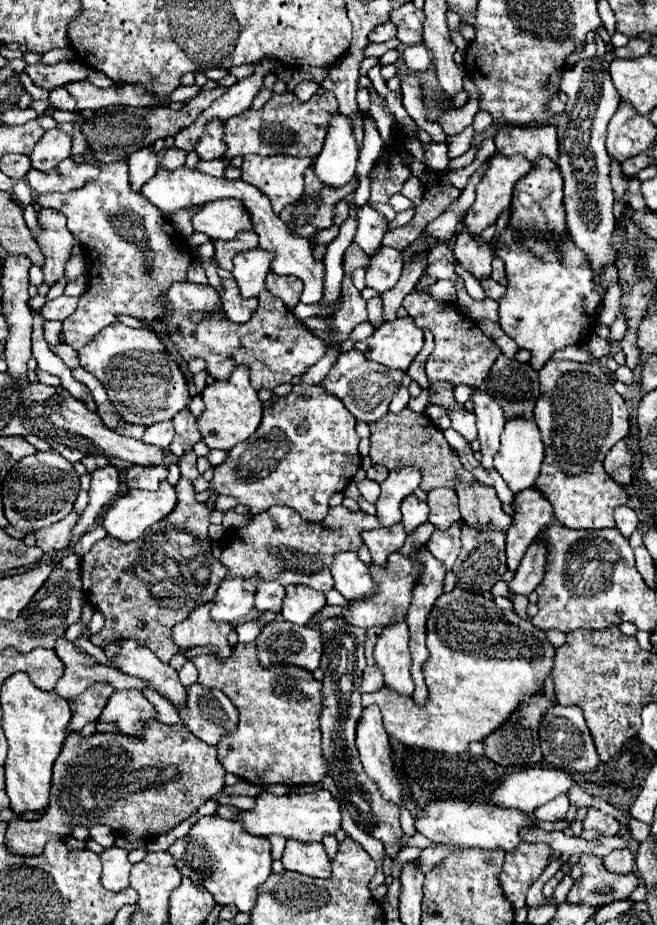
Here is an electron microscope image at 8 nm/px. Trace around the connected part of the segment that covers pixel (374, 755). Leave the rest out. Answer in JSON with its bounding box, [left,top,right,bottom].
[355,705,405,805]

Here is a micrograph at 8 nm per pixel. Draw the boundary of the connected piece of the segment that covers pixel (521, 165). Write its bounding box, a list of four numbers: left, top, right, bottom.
[463,153,531,235]

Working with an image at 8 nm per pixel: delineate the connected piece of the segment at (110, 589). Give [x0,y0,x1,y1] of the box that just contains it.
[81,477,229,663]

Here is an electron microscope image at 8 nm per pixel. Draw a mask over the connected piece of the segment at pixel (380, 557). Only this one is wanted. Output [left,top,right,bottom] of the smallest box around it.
[361,525,407,565]

